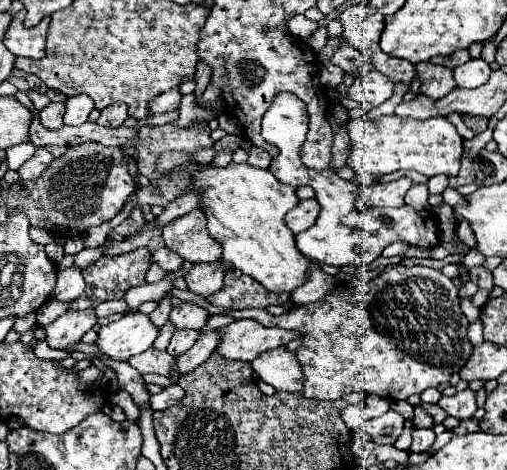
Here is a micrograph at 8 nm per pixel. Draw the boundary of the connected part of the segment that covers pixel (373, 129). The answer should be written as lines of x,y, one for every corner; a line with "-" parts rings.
382,115
378,119
352,119
346,125
350,137
350,155
346,165
354,169
356,175
368,173
372,177
382,177
398,169
412,169
426,177
432,175
456,175
460,171
462,157
462,137
448,119
428,119
416,121
398,115

